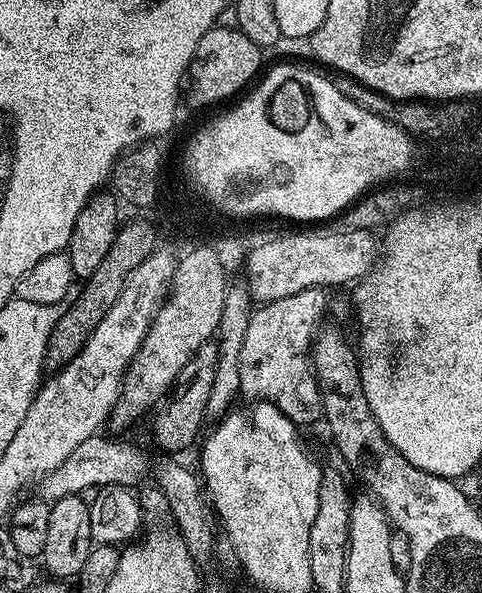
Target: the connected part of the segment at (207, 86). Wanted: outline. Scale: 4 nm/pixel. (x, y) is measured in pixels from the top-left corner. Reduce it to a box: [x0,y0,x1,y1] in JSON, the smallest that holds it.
[188,26,263,109]

